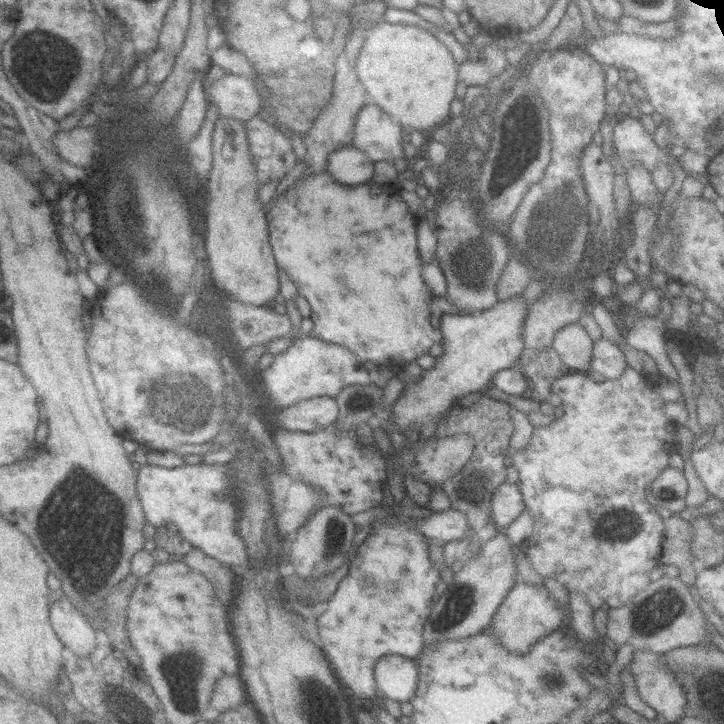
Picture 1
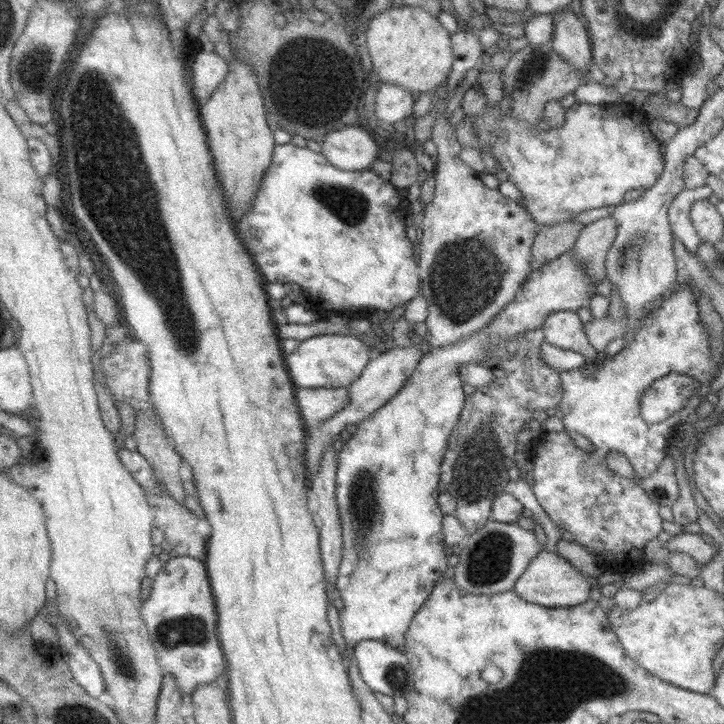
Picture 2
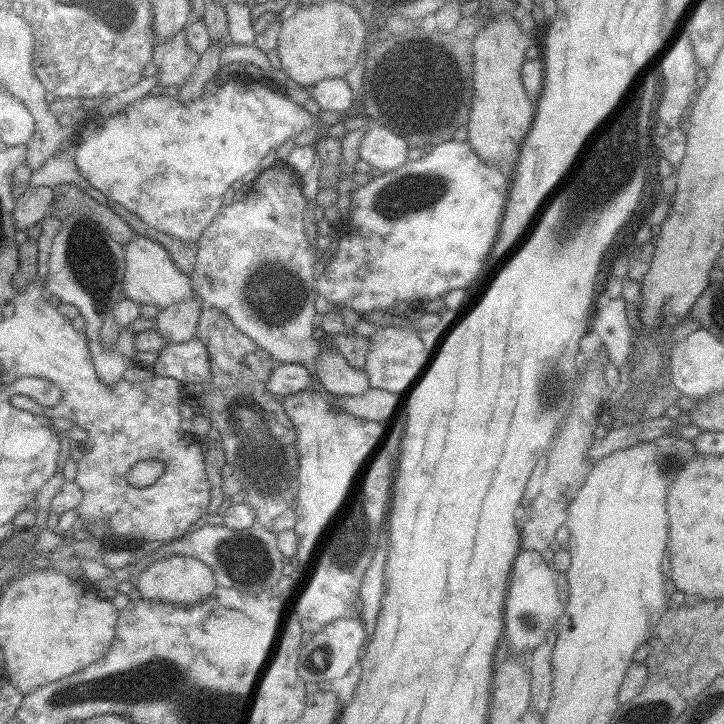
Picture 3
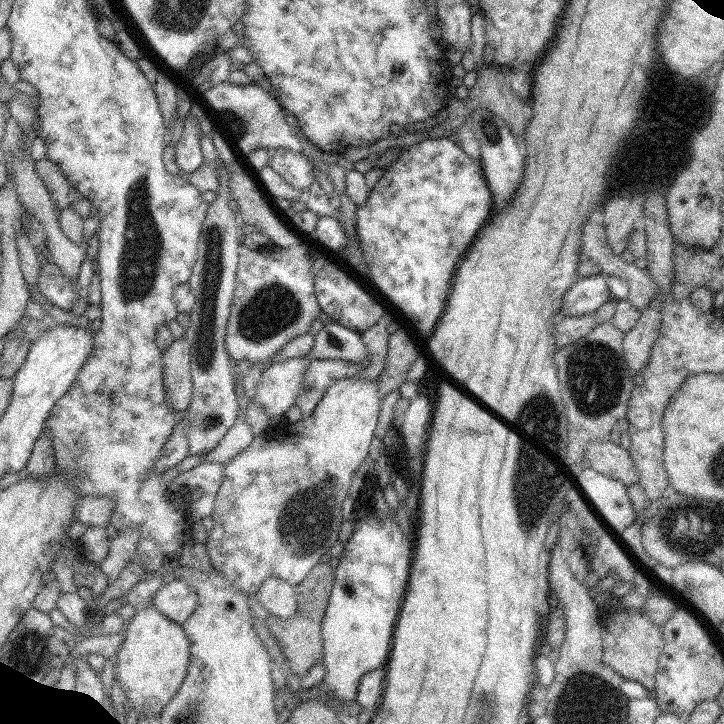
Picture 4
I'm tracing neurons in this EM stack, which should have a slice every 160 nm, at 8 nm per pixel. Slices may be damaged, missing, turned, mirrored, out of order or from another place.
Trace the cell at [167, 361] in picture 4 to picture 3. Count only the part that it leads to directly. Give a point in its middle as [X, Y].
[178, 324]

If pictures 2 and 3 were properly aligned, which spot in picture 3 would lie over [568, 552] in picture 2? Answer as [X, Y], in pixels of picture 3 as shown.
[166, 559]

